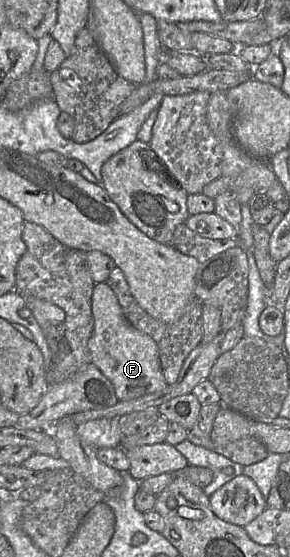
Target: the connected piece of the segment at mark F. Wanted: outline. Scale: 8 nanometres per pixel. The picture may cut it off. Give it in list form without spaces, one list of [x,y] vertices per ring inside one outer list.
[[[105,282],[95,283],[91,308],[94,327],[88,340],[89,361],[94,363],[112,382],[118,400],[132,400],[165,389],[168,384],[162,373],[156,342],[149,335],[137,330],[127,321],[117,296]]]

